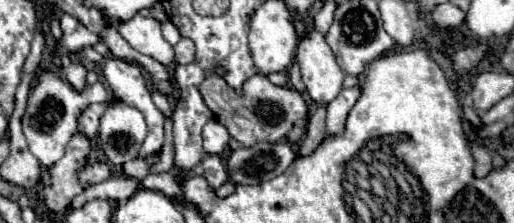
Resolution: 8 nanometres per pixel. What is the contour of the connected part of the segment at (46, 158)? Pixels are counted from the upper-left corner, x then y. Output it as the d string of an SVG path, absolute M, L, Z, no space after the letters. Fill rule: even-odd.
M43 72L37 78L27 100L27 110L23 116L23 134L27 138L31 154L41 162L41 166L49 168L63 156L67 142L77 132L77 116L93 102L107 102L107 90L103 82L95 82L83 92L75 92L53 72Z

